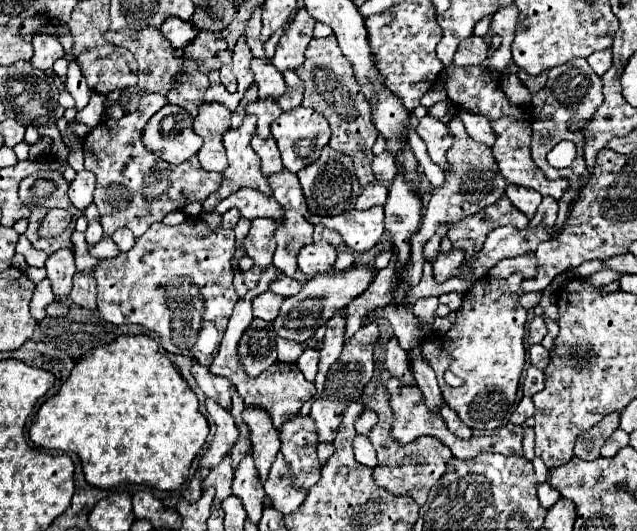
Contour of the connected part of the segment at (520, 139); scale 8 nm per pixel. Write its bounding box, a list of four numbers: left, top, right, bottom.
[491,116,567,200]

